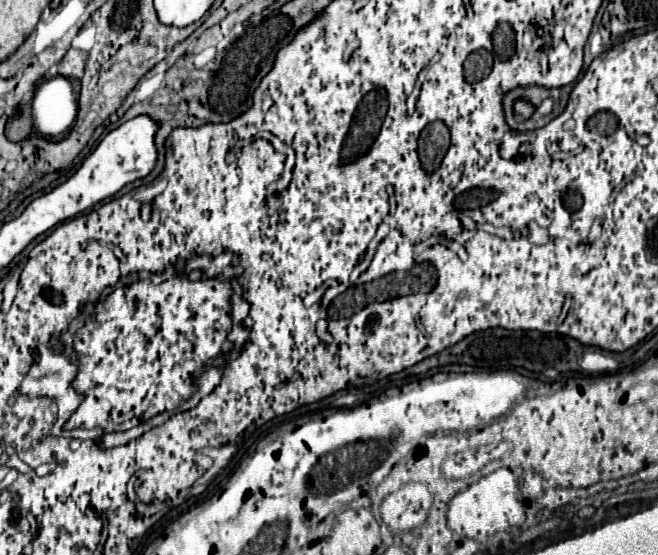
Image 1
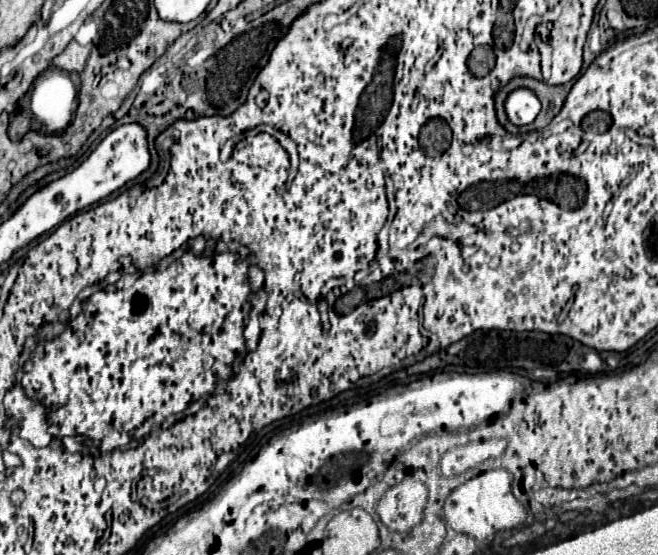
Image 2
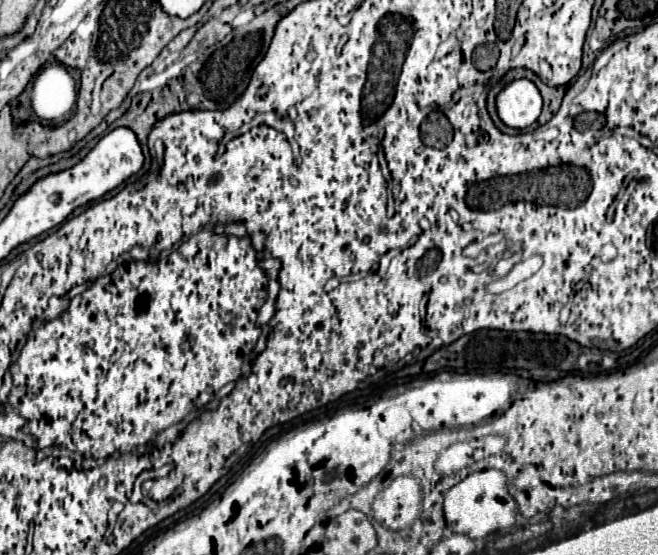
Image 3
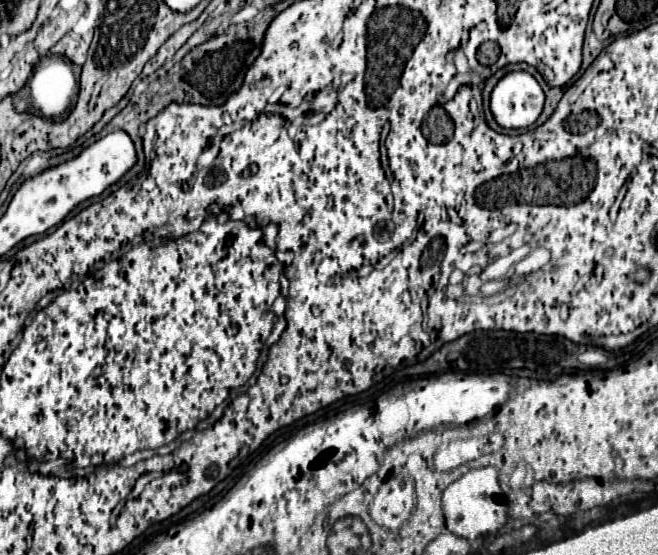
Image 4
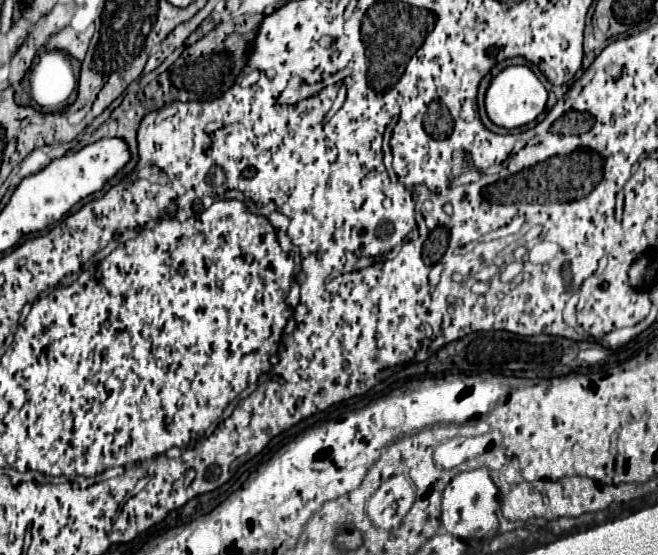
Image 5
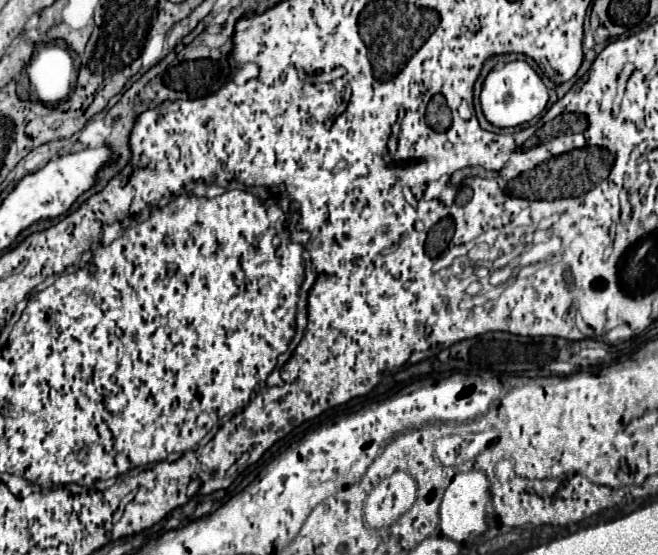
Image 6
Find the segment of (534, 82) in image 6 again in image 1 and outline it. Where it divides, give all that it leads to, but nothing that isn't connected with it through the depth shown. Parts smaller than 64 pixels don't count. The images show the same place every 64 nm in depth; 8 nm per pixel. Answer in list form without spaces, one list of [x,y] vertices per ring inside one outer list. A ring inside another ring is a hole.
[[[518,98],[518,100],[514,102],[514,114],[516,114],[516,116],[522,116],[524,120],[528,120],[534,112],[536,112],[536,106],[534,106],[530,100]]]

